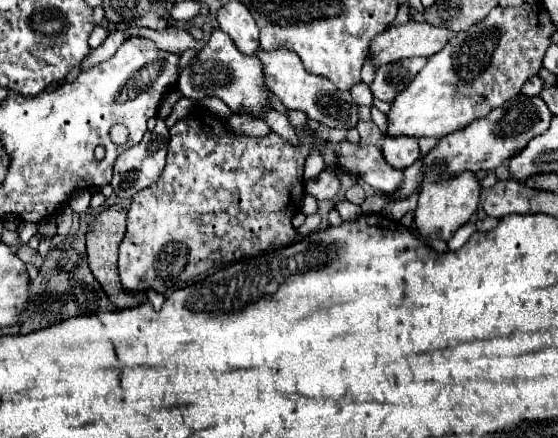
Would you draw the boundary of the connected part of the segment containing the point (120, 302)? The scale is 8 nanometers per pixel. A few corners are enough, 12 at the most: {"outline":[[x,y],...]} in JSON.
{"outline":[[106,208],[86,234],[90,270],[116,308],[136,308],[118,280],[126,208]]}

